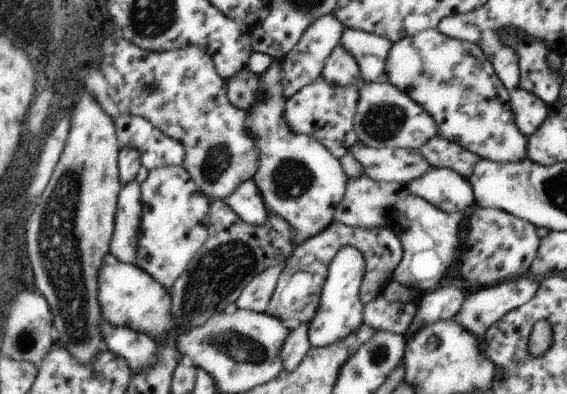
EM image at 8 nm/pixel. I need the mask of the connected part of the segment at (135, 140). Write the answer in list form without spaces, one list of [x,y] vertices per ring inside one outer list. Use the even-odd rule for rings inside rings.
[[[120,114],[120,118],[114,118],[114,122],[120,144],[138,150],[140,164],[148,172],[162,166],[182,166],[186,156],[184,146],[178,140],[172,140],[166,134],[162,134],[148,120]]]

